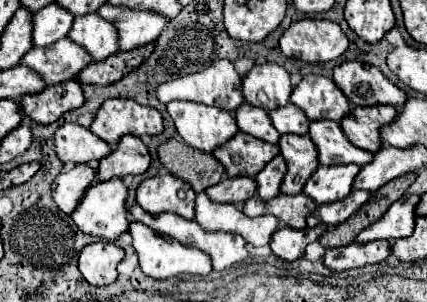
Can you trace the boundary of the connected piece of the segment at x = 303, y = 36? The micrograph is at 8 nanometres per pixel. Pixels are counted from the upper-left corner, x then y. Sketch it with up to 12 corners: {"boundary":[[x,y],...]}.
{"boundary":[[331,20],[293,22],[281,52],[305,62],[339,58],[349,40]]}

